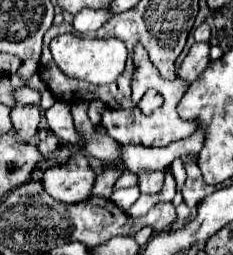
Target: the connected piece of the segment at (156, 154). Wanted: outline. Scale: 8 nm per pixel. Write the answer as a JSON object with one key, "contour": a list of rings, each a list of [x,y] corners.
{"contour":[[[195,130],[191,138],[183,138],[177,142],[171,142],[165,148],[143,148],[143,146],[123,146],[121,160],[131,172],[141,170],[167,170],[175,158],[179,158],[185,152],[201,152],[201,130]]]}

